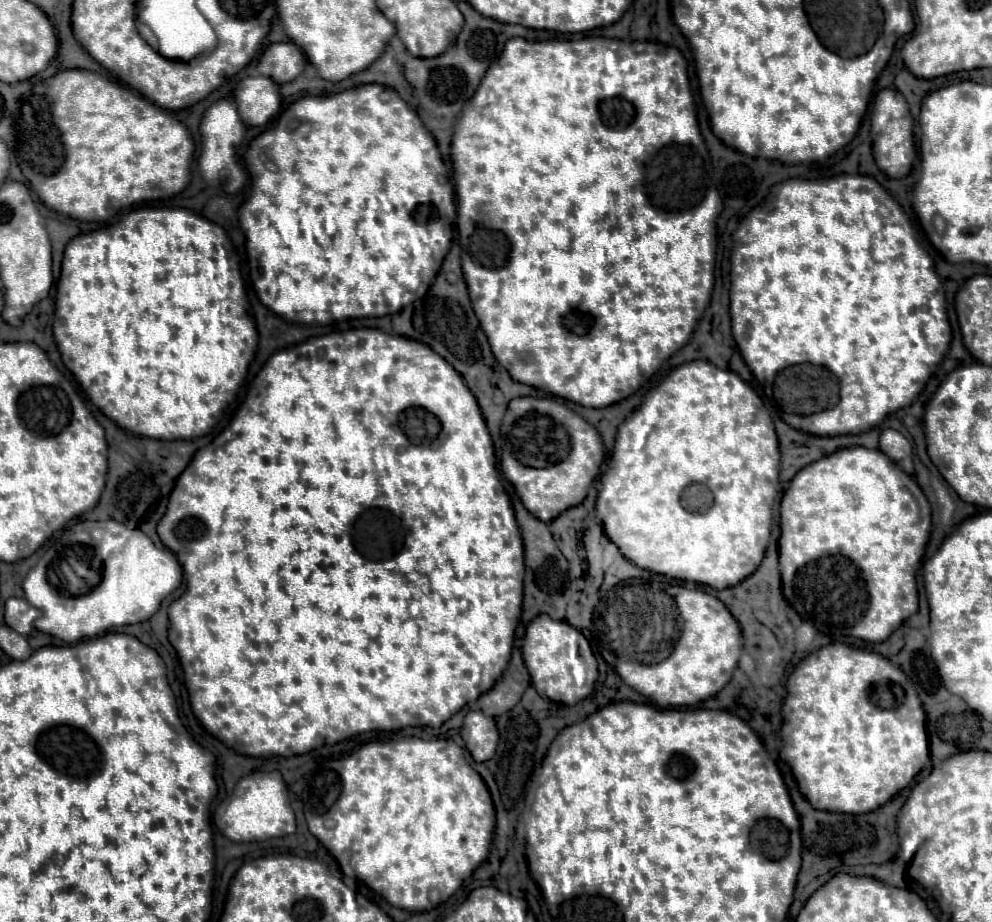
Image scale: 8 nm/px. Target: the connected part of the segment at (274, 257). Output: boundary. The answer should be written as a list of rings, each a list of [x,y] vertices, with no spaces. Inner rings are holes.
[[[365,84],[365,86],[359,86],[359,88],[349,90],[349,92],[351,92],[351,94],[341,92],[341,94],[333,94],[333,96],[305,96],[305,98],[299,98],[297,102],[293,102],[293,104],[281,114],[277,126],[273,126],[271,130],[263,132],[261,136],[257,136],[257,138],[251,142],[251,146],[249,146],[249,150],[247,150],[247,170],[249,170],[251,180],[253,180],[252,194],[250,198],[243,203],[243,206],[239,208],[239,224],[241,224],[241,230],[245,232],[245,238],[247,238],[247,256],[249,256],[251,282],[253,282],[253,286],[255,286],[255,292],[257,292],[259,300],[261,300],[271,312],[275,312],[277,316],[281,316],[281,318],[285,318],[285,320],[289,320],[289,322],[297,322],[297,324],[325,324],[325,326],[330,325],[332,327],[333,324],[336,325],[336,323],[340,323],[341,321],[351,320],[343,318],[368,318],[367,316],[381,318],[381,316],[387,316],[387,314],[400,312],[409,305],[412,305],[412,312],[414,314],[417,311],[417,324],[421,324],[421,314],[419,314],[419,312],[424,311],[422,308],[422,299],[425,296],[425,292],[427,292],[427,288],[431,286],[431,282],[435,280],[435,276],[437,276],[437,272],[439,272],[439,268],[441,268],[441,262],[443,262],[443,258],[445,258],[448,253],[453,239],[453,220],[456,215],[454,189],[453,186],[449,184],[449,180],[443,178],[443,176],[447,176],[447,168],[445,168],[445,164],[443,164],[443,158],[441,158],[441,154],[439,154],[439,150],[437,150],[437,144],[435,144],[433,136],[431,136],[429,130],[423,126],[423,122],[419,120],[419,116],[415,114],[415,110],[411,110],[411,108],[409,108],[399,96],[395,96],[395,94],[393,94],[393,98],[389,98],[389,100],[383,102],[383,96],[381,96],[381,94],[383,94],[383,92],[391,92],[391,90],[387,90],[387,88],[381,86],[381,84]],[[419,204],[431,204],[437,208],[440,217],[435,223],[429,221],[428,223],[425,222],[422,224],[413,220],[413,210],[415,210]]]

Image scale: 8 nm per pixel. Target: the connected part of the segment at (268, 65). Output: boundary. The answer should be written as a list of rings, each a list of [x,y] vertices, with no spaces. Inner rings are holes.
[[[279,42],[263,52],[257,70],[275,84],[285,84],[295,80],[303,72],[303,66],[305,56],[301,54],[301,48],[293,46],[293,42]]]

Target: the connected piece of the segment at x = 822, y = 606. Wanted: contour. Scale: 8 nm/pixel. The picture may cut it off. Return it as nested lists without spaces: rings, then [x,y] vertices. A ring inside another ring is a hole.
[[[863,446],[853,448],[841,448],[833,452],[831,456],[825,456],[803,470],[797,472],[797,476],[791,480],[789,490],[784,493],[780,504],[780,527],[779,538],[779,568],[781,574],[782,590],[787,602],[793,606],[793,610],[809,624],[813,624],[819,632],[841,638],[841,636],[855,636],[867,642],[883,642],[895,632],[911,614],[917,612],[917,584],[916,571],[921,566],[926,546],[931,532],[931,508],[921,492],[919,484],[913,476],[905,474],[891,458],[881,454],[881,450],[869,450]]]

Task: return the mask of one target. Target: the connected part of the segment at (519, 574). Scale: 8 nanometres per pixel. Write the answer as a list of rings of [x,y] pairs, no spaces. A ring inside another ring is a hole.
[[[354,328],[354,329],[349,329],[349,330],[346,330],[346,331],[340,331],[340,332],[333,332],[333,334],[327,334],[327,336],[321,336],[321,338],[311,338],[311,340],[307,340],[307,342],[303,342],[303,344],[299,344],[299,346],[293,346],[293,348],[287,348],[287,349],[285,349],[285,350],[278,350],[278,351],[277,351],[277,352],[275,352],[275,353],[274,353],[274,354],[273,354],[273,356],[271,356],[271,357],[270,357],[270,358],[269,358],[269,361],[268,361],[268,362],[267,362],[267,363],[266,363],[266,364],[265,364],[265,366],[264,366],[264,367],[263,367],[263,369],[262,369],[262,370],[261,370],[261,371],[260,371],[260,373],[259,373],[259,374],[258,374],[258,375],[257,375],[257,376],[256,376],[256,377],[255,377],[255,380],[253,380],[253,384],[251,384],[251,388],[249,388],[249,394],[247,394],[247,398],[245,398],[245,400],[244,400],[244,402],[243,402],[243,403],[242,403],[242,404],[241,404],[241,406],[240,406],[240,408],[239,408],[239,410],[238,410],[238,411],[237,411],[237,412],[236,412],[236,414],[235,414],[235,416],[234,416],[234,417],[233,417],[233,419],[232,419],[232,421],[231,421],[231,423],[230,423],[230,424],[229,424],[229,425],[228,425],[228,427],[227,427],[227,428],[225,428],[225,429],[224,429],[224,430],[223,430],[223,432],[221,432],[221,434],[219,434],[219,436],[217,436],[217,438],[215,438],[215,439],[214,439],[214,440],[213,440],[213,442],[211,442],[211,444],[209,444],[209,446],[205,446],[205,448],[201,448],[201,450],[199,450],[199,452],[197,452],[197,454],[195,454],[195,458],[193,458],[193,460],[191,460],[191,464],[189,464],[189,466],[187,466],[187,468],[185,468],[185,472],[183,472],[183,474],[181,474],[181,476],[179,476],[179,478],[177,478],[177,482],[175,482],[175,488],[173,488],[173,492],[171,492],[171,496],[169,496],[169,497],[168,497],[168,505],[167,505],[167,512],[165,512],[165,516],[163,516],[163,518],[161,518],[161,522],[159,522],[159,524],[157,524],[157,534],[159,534],[159,538],[161,538],[161,542],[163,542],[163,544],[165,544],[165,546],[167,546],[167,548],[169,548],[169,550],[171,550],[171,552],[173,552],[173,554],[175,554],[175,556],[177,556],[177,558],[179,558],[179,562],[180,562],[180,564],[181,564],[181,566],[182,566],[182,569],[183,569],[183,574],[184,574],[184,576],[185,576],[185,577],[186,577],[186,580],[187,580],[187,591],[185,591],[185,593],[184,593],[184,594],[183,594],[183,596],[181,596],[181,598],[179,598],[179,600],[175,600],[175,602],[173,602],[173,604],[171,604],[171,606],[169,606],[169,620],[171,620],[171,626],[169,626],[169,642],[171,642],[171,644],[173,644],[173,648],[175,648],[175,650],[177,650],[177,654],[179,654],[179,662],[181,662],[181,666],[183,666],[183,672],[185,672],[185,684],[187,684],[187,690],[189,690],[189,700],[191,700],[191,708],[193,708],[193,714],[195,714],[195,718],[197,718],[197,720],[199,720],[199,722],[201,722],[201,724],[203,724],[203,726],[205,726],[205,728],[207,728],[207,732],[209,732],[209,734],[213,734],[213,736],[215,736],[215,738],[219,738],[219,740],[221,740],[221,742],[225,742],[225,744],[227,744],[227,746],[229,746],[229,748],[233,748],[233,750],[235,750],[235,752],[239,752],[239,754],[245,754],[245,756],[263,756],[263,758],[269,758],[269,756],[285,756],[285,758],[289,758],[289,756],[297,756],[297,754],[307,754],[307,752],[311,752],[311,750],[315,750],[315,749],[316,749],[316,748],[319,748],[319,747],[321,747],[321,746],[324,746],[324,745],[332,745],[332,744],[336,744],[336,743],[338,743],[338,742],[340,742],[340,741],[343,741],[343,740],[345,740],[345,738],[351,738],[351,736],[357,736],[357,734],[361,734],[361,732],[369,732],[369,730],[399,730],[399,729],[403,729],[403,728],[407,728],[407,727],[409,727],[409,726],[410,726],[410,727],[417,727],[417,726],[418,726],[418,727],[420,727],[420,726],[441,726],[441,724],[443,724],[443,722],[445,722],[445,720],[447,720],[447,718],[451,718],[451,716],[453,716],[453,714],[457,714],[457,712],[459,712],[459,710],[461,710],[461,708],[463,708],[463,706],[465,706],[465,704],[469,704],[469,702],[473,702],[473,700],[477,700],[477,698],[479,698],[479,696],[481,696],[481,694],[485,694],[485,692],[487,692],[487,690],[489,690],[489,688],[491,688],[491,686],[493,686],[493,684],[495,684],[495,682],[497,682],[497,678],[499,678],[499,676],[501,676],[501,674],[503,674],[503,670],[505,670],[505,668],[507,668],[507,664],[509,664],[509,658],[511,658],[511,652],[512,652],[512,648],[513,648],[513,643],[514,643],[514,636],[515,636],[515,628],[517,628],[517,624],[518,624],[518,622],[519,622],[519,620],[520,620],[520,616],[521,616],[521,615],[519,615],[519,614],[521,614],[521,602],[523,602],[523,576],[525,576],[525,562],[523,562],[523,542],[521,542],[521,534],[519,534],[519,527],[518,527],[518,525],[517,525],[517,523],[516,523],[516,519],[515,519],[515,514],[513,514],[513,510],[511,510],[511,504],[509,504],[509,500],[507,500],[507,496],[505,496],[505,492],[503,492],[503,488],[501,488],[501,481],[500,481],[500,473],[499,473],[499,471],[498,471],[498,469],[497,469],[497,468],[496,468],[496,457],[495,457],[495,452],[494,452],[494,448],[493,448],[493,444],[492,444],[492,440],[491,440],[491,436],[489,436],[489,430],[487,430],[487,426],[485,426],[485,420],[483,420],[483,416],[481,416],[481,410],[479,410],[479,404],[477,404],[477,400],[475,400],[475,396],[473,396],[473,394],[471,394],[471,390],[469,390],[469,388],[467,388],[467,386],[465,386],[465,384],[463,384],[463,378],[461,378],[461,376],[459,376],[459,374],[457,374],[457,372],[455,372],[455,368],[453,368],[453,366],[449,366],[449,362],[445,362],[445,358],[441,358],[441,356],[439,356],[439,354],[435,354],[435,352],[433,352],[433,350],[431,350],[431,348],[429,348],[429,346],[425,346],[425,344],[421,344],[421,342],[413,342],[413,340],[409,340],[409,338],[403,338],[403,336],[393,336],[393,334],[387,334],[387,332],[383,332],[383,330],[379,330],[379,329],[377,329],[377,328],[359,328],[359,329],[356,329],[356,328]],[[257,574],[263,574],[263,582],[257,582]],[[327,638],[329,638],[329,640],[333,640],[333,638],[337,638],[337,640],[335,640],[335,646],[337,646],[337,648],[339,648],[339,650],[335,650],[335,646],[325,646],[325,644],[327,644],[327,642],[325,642],[325,640],[327,640]]]

